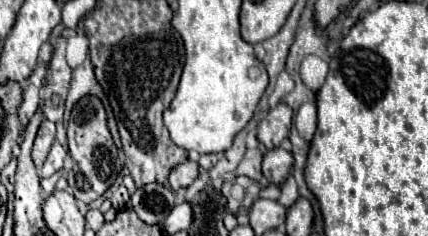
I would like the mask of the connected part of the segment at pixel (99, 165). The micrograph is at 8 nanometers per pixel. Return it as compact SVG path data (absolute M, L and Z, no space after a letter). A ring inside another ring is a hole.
M85 95L81 97L69 117L69 127L67 127L67 139L69 139L69 153L71 159L77 167L77 171L83 173L85 185L71 185L71 193L75 195L77 201L89 205L97 197L101 197L117 179L121 171L121 159L119 159L119 149L115 147L109 127L107 127L107 113L99 97L95 95Z

